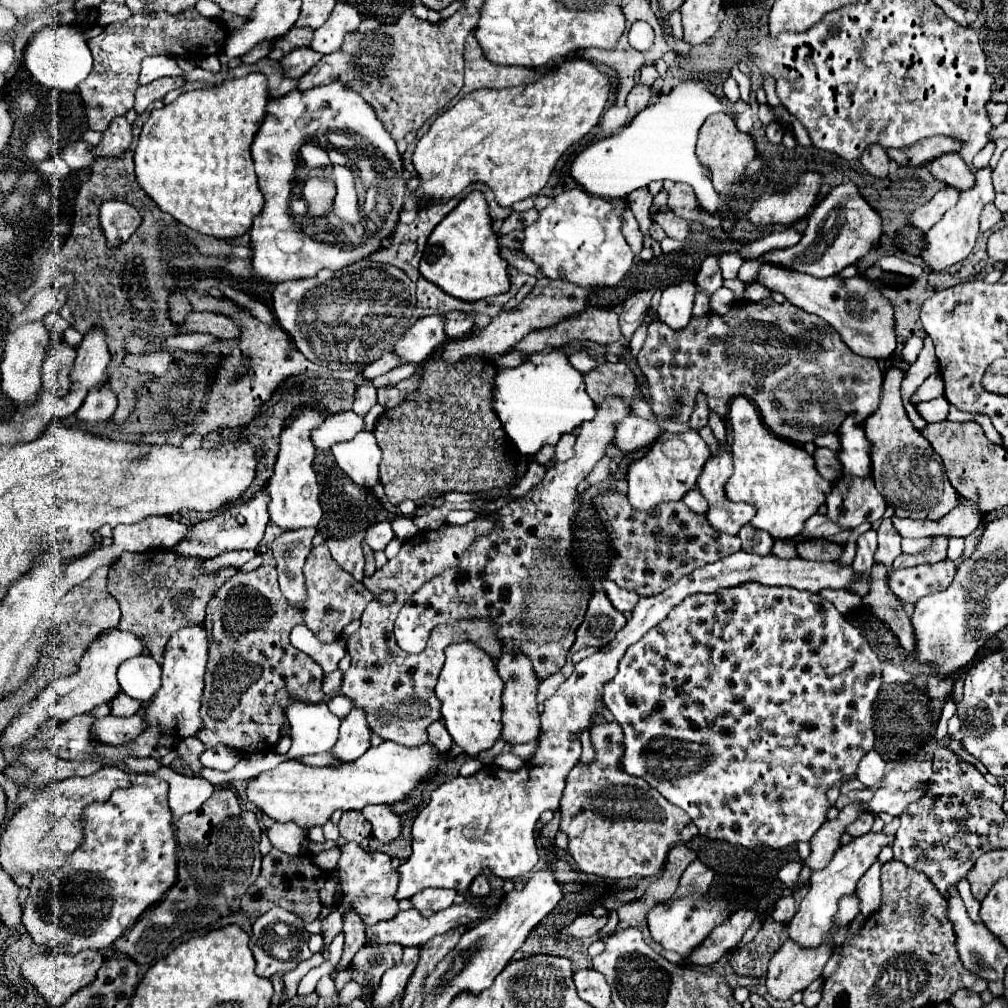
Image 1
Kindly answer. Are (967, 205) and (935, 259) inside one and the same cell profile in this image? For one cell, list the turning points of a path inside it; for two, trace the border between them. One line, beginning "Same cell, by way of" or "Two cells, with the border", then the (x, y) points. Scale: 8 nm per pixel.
Same cell, by way of (942, 253)

